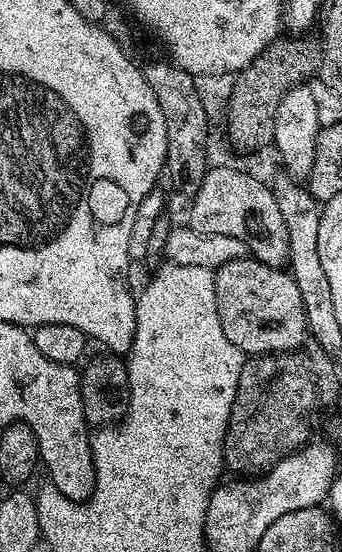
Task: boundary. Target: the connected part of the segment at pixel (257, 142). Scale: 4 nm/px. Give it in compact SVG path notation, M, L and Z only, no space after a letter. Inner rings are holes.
M279 38L233 77L234 89L230 92L230 109L226 112L226 130L240 151L258 152L273 145L281 99L299 79L297 60L298 52L293 42Z

